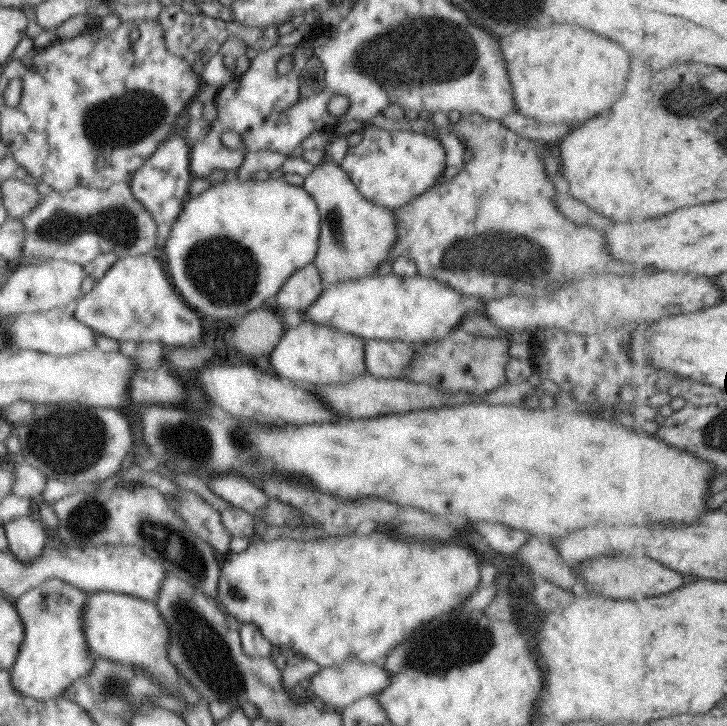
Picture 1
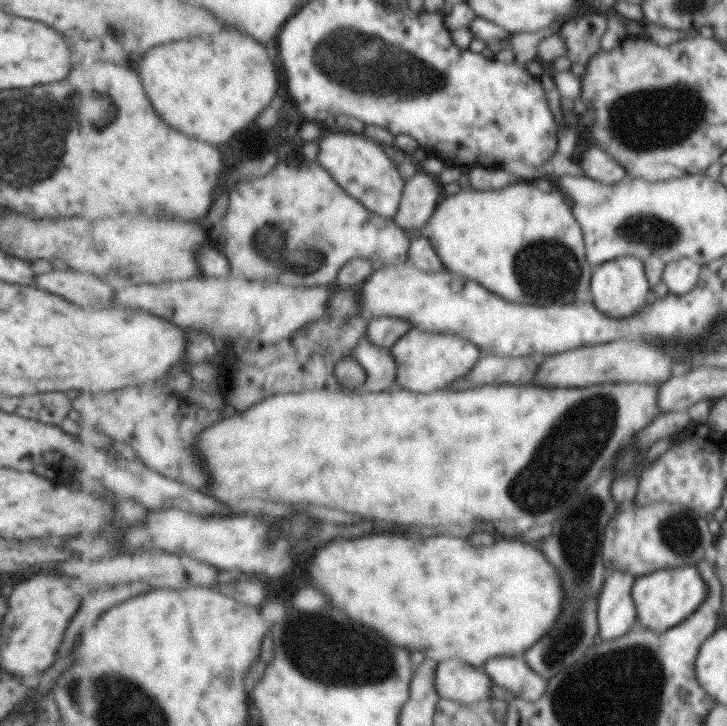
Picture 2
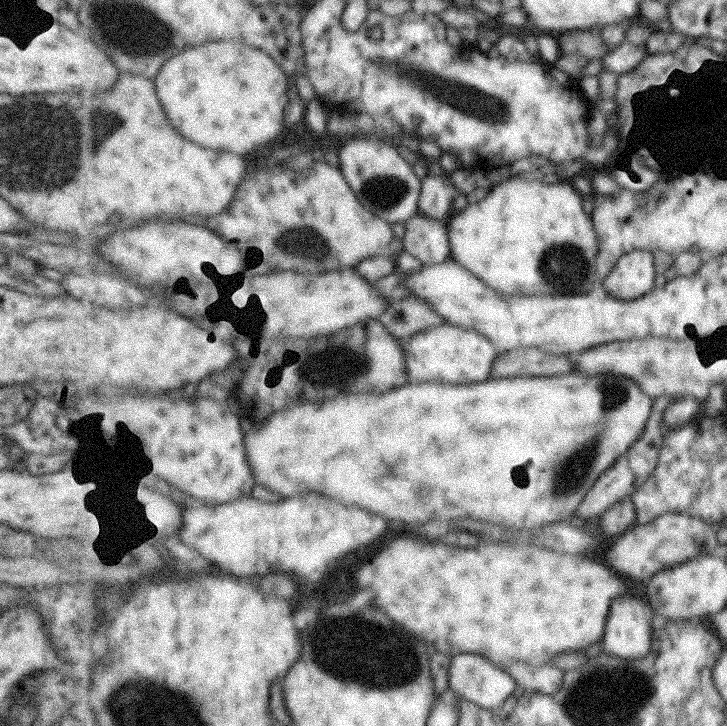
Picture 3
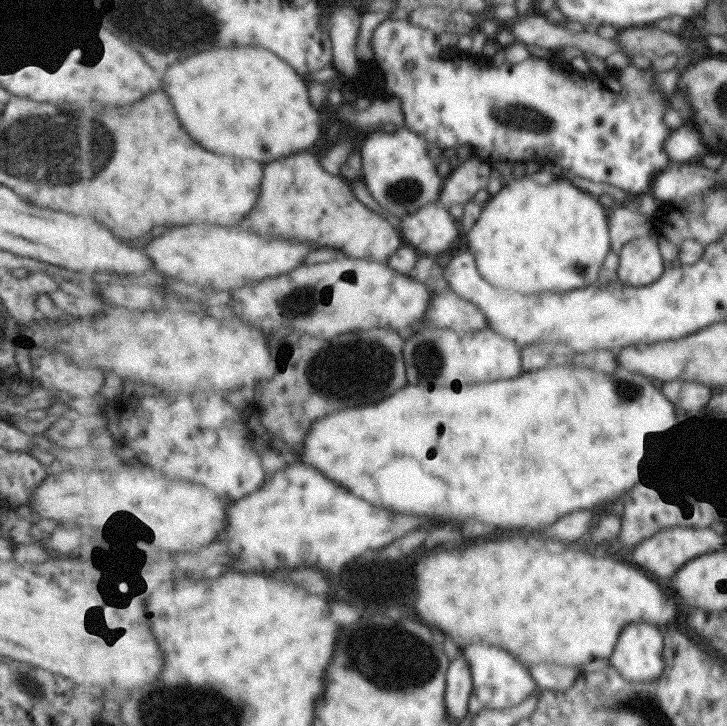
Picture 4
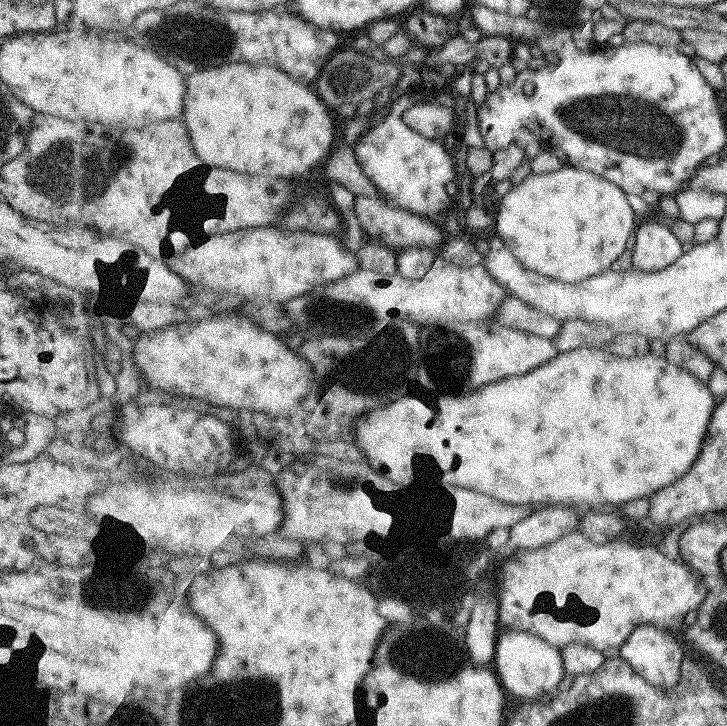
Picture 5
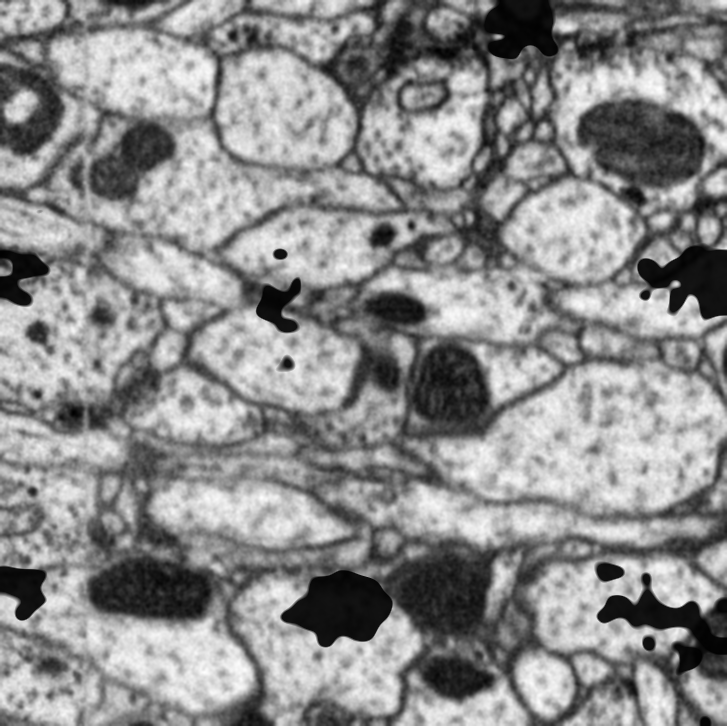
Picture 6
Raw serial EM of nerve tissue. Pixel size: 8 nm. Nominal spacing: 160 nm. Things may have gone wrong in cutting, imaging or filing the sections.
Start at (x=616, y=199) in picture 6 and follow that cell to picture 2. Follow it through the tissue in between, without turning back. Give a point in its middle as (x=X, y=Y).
(x=523, y=244)

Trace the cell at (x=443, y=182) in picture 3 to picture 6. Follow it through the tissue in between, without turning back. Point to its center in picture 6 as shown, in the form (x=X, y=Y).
(x=529, y=160)

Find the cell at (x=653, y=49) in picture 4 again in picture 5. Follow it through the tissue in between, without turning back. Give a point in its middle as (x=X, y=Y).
(x=713, y=47)

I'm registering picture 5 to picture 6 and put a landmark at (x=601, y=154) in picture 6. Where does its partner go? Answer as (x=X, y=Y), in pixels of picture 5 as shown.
(x=609, y=142)

